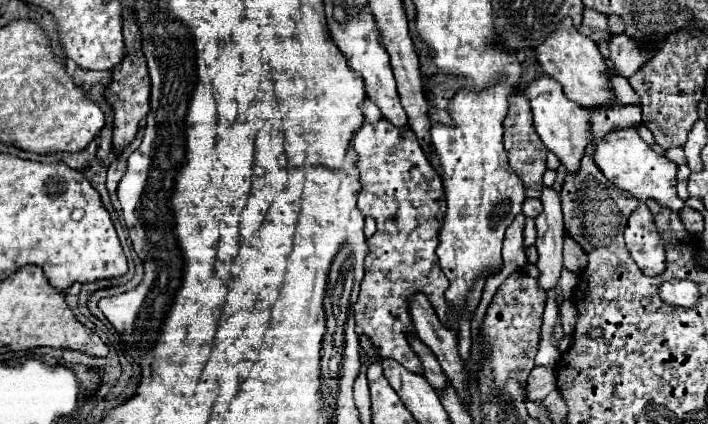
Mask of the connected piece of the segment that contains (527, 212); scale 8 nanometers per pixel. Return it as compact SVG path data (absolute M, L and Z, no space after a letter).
M527 199L523 203L523 215L525 217L537 217L543 211L543 205L539 199Z

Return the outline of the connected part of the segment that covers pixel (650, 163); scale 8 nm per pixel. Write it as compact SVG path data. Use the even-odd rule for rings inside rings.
M635 127L619 129L609 133L595 149L593 155L597 167L603 171L603 175L619 189L631 193L633 197L645 201L655 199L661 207L669 207L673 211L679 211L685 207L685 203L677 197L675 185L677 185L677 165L669 161L665 155L655 153L641 137L637 135Z

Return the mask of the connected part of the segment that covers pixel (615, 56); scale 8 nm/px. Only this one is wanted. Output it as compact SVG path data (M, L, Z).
M613 35L609 41L609 61L615 73L623 77L633 77L637 69L643 65L643 57L639 57L639 49L631 45L627 35Z

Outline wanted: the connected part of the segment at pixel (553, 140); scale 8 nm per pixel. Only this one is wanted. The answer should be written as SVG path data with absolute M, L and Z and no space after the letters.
M539 75L535 77L531 83L527 83L521 93L529 99L531 103L531 111L533 111L533 125L535 125L535 131L537 135L541 137L541 141L545 143L547 149L551 149L559 159L561 163L565 165L567 171L577 171L579 167L579 161L585 153L585 147L591 143L591 137L589 137L589 121L587 121L587 109L579 107L577 103L569 101L565 95L563 95L563 89L561 85L549 77L549 75Z

